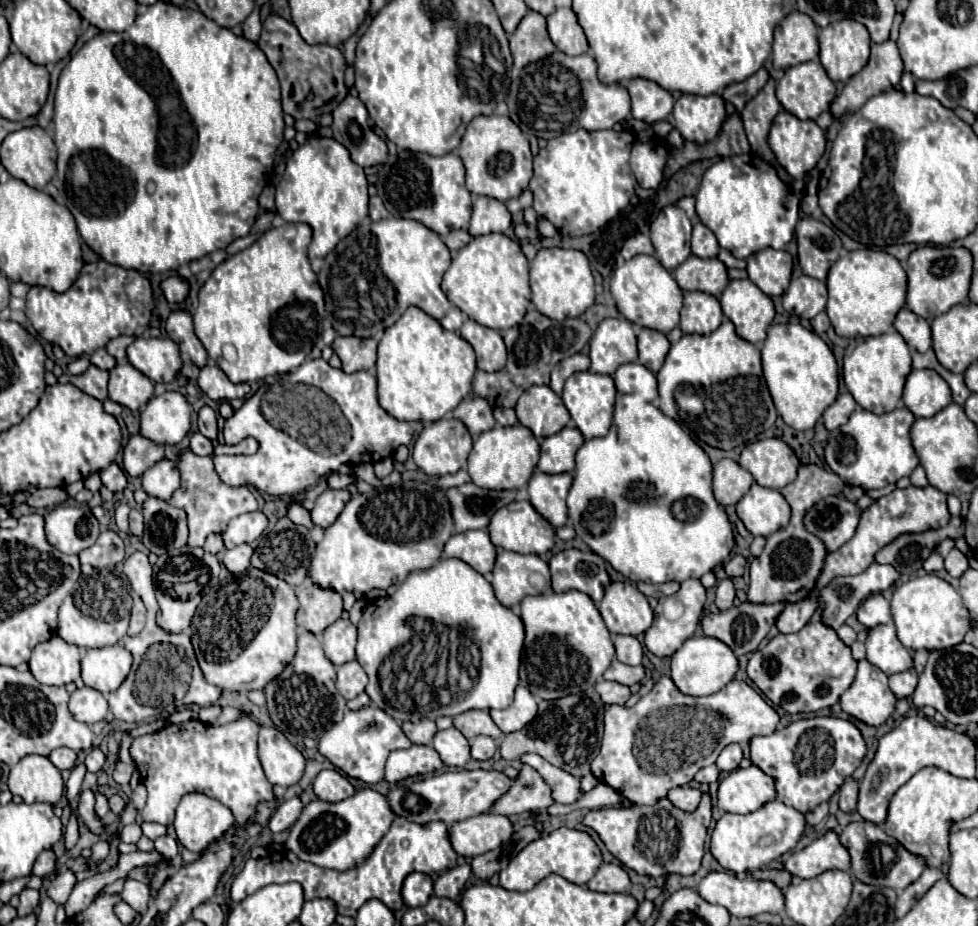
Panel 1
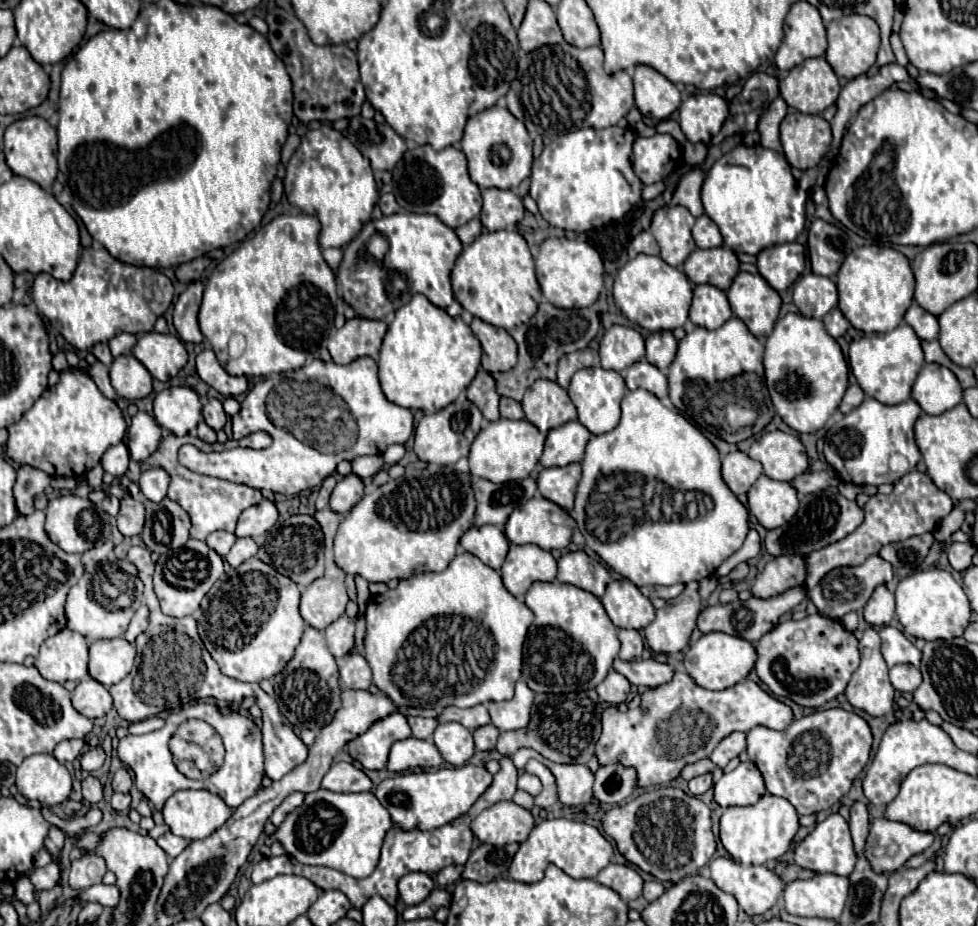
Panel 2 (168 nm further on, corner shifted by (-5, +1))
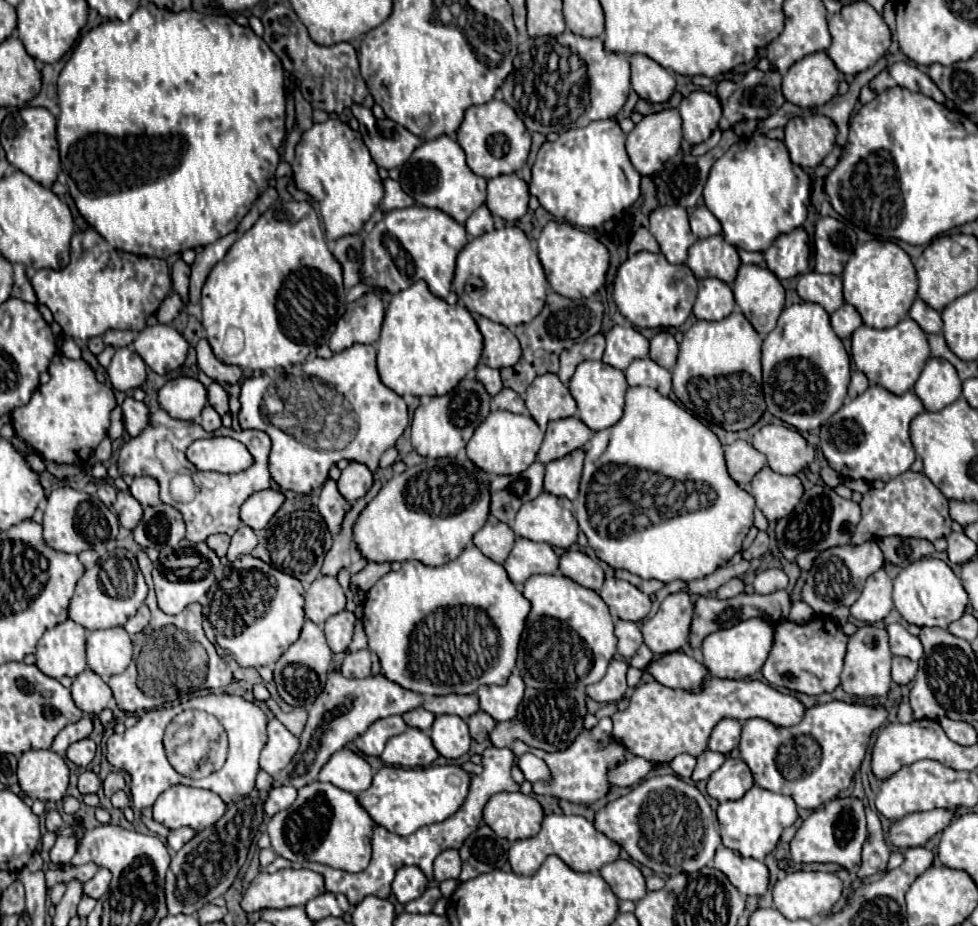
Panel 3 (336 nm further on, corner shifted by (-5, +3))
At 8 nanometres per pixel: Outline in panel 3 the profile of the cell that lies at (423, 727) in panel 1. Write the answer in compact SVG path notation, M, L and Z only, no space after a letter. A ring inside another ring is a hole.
M417 707L415 711L407 711L403 715L403 721L409 725L409 727L417 727L421 729L423 733L429 733L431 731L431 725L435 721L435 715L423 707Z

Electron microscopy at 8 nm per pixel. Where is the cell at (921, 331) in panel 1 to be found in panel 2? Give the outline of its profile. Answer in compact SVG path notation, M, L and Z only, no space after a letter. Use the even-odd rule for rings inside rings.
M911 305L909 311L905 313L905 323L913 327L913 331L917 333L919 339L923 341L933 341L937 339L939 335L939 323L937 323L937 317L927 313L923 307L919 305Z

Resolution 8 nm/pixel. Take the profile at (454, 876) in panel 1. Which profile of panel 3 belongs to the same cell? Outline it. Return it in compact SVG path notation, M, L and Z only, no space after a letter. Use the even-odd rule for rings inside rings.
M443 851L439 859L435 859L435 879L447 881L447 879L459 879L461 873L461 859L457 851Z

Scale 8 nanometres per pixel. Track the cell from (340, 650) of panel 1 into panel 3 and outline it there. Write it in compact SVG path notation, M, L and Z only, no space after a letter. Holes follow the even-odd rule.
M341 611L327 619L325 623L325 637L333 653L343 653L353 635L355 615L351 611Z

